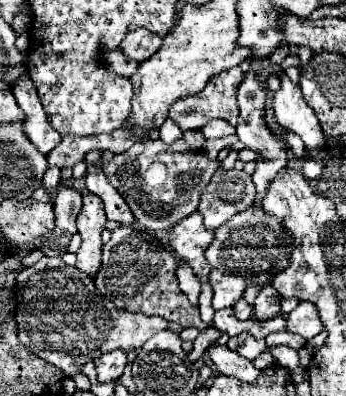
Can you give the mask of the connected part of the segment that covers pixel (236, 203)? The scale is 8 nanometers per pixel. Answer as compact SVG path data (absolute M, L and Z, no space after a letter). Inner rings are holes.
M235 169L225 173L217 171L215 177L211 177L209 187L201 197L199 211L203 215L205 229L215 231L231 215L251 207L253 199L255 199L255 187L247 173Z

